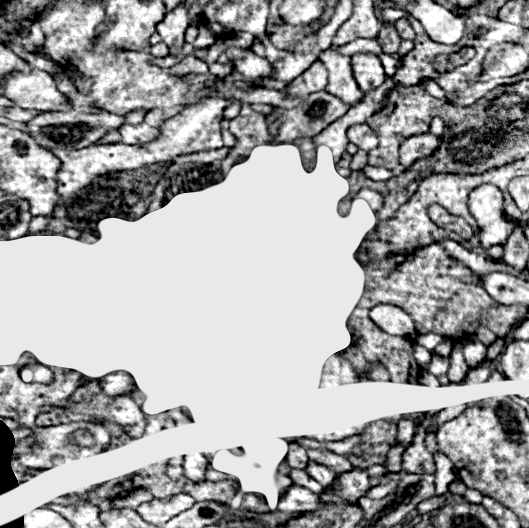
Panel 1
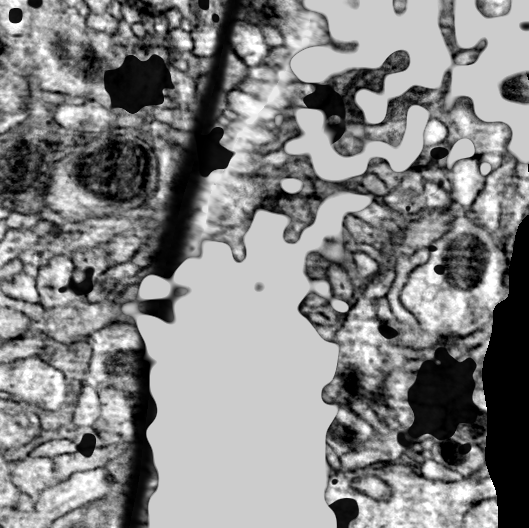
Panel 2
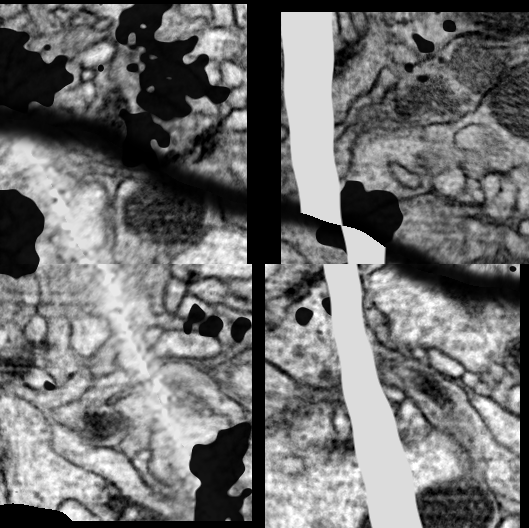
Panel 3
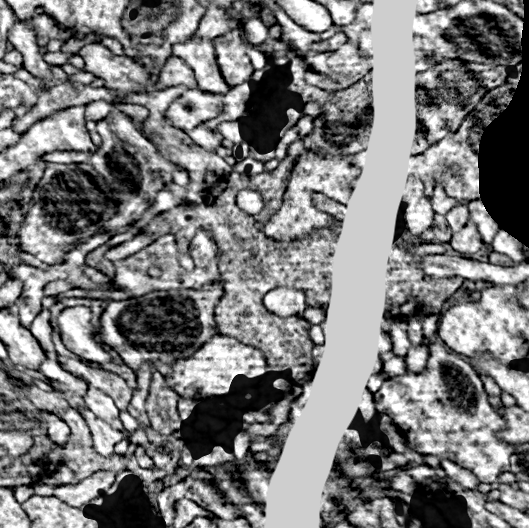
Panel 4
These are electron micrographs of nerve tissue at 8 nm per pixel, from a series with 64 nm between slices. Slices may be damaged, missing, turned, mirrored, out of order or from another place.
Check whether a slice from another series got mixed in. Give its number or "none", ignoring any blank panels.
none

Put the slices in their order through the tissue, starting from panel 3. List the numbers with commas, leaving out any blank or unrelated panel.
3, 4, 1, 2

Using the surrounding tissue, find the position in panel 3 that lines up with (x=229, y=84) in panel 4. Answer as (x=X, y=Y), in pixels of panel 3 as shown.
(x=239, y=24)

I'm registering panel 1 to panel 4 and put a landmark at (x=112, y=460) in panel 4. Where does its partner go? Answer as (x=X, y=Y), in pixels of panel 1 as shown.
(x=198, y=482)

